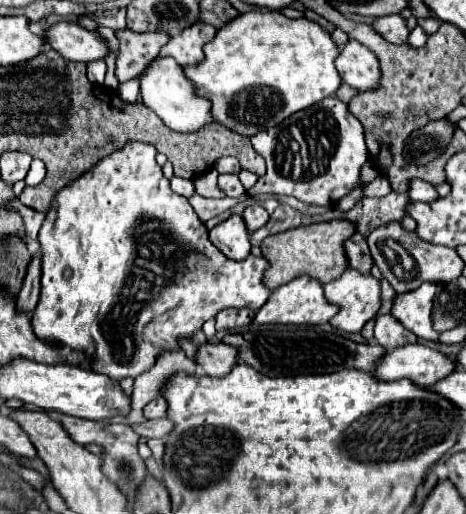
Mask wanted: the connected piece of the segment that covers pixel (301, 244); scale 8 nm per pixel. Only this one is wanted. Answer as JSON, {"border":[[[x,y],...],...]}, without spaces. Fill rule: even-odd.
{"border":[[[326,221],[326,223],[314,223],[306,227],[288,229],[284,233],[270,235],[262,241],[262,257],[268,261],[268,269],[264,271],[264,285],[274,291],[280,285],[286,285],[294,277],[310,275],[322,285],[328,281],[338,279],[344,269],[348,267],[348,259],[344,257],[344,241],[354,233],[354,225],[348,221]]]}

